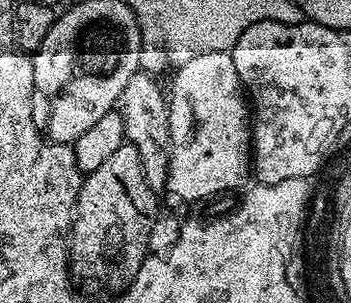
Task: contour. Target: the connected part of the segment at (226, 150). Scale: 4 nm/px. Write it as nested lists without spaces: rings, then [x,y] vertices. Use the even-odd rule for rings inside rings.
[[[231,51],[202,53],[194,61],[175,68],[172,91],[167,96],[168,116],[170,117],[170,169],[166,196],[168,203],[176,207],[179,203],[196,203],[223,191],[245,186],[244,178],[250,175],[252,153],[252,133],[250,130],[250,107],[246,102],[246,92],[240,86],[238,69],[234,69]]]

